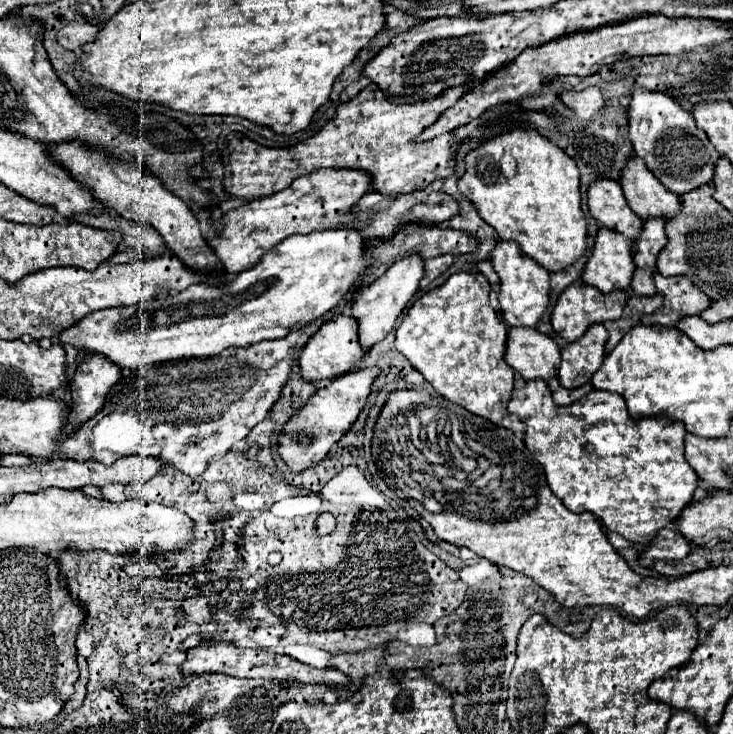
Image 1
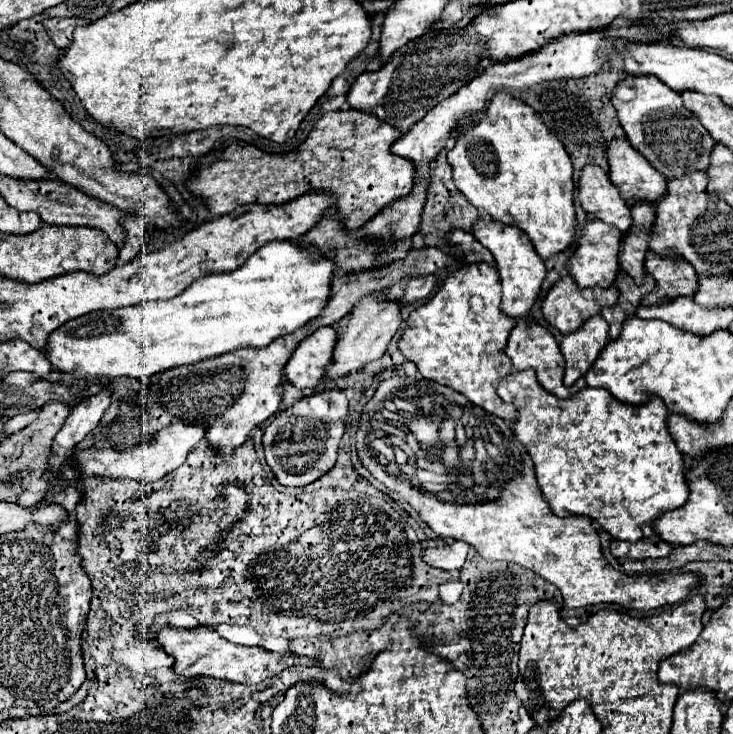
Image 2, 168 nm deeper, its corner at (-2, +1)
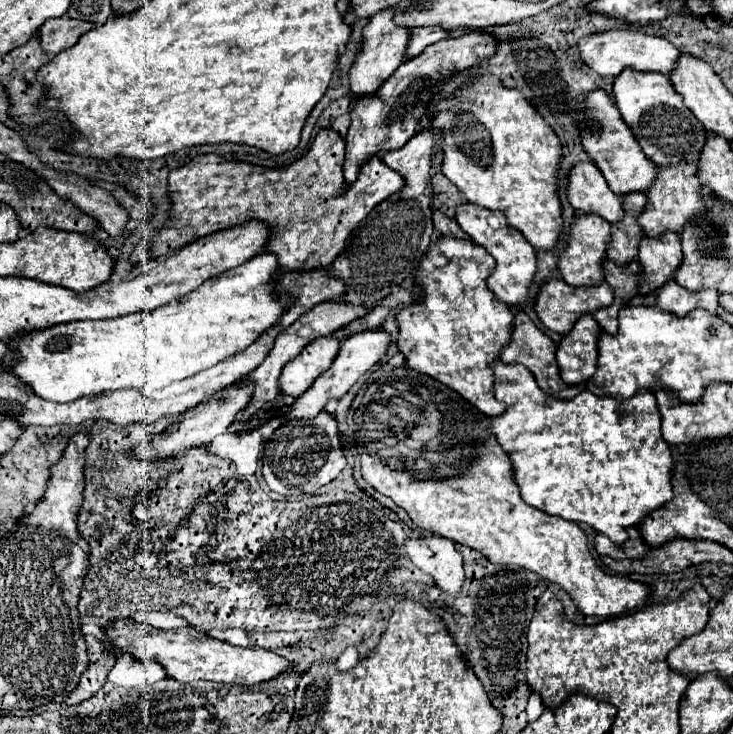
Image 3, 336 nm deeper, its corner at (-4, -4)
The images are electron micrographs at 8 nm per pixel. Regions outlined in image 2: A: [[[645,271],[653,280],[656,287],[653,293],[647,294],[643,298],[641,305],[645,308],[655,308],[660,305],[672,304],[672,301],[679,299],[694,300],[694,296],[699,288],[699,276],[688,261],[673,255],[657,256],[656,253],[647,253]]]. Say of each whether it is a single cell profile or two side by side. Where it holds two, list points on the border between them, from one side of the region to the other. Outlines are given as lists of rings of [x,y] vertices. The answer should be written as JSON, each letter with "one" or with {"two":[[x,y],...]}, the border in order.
{"A":"one"}

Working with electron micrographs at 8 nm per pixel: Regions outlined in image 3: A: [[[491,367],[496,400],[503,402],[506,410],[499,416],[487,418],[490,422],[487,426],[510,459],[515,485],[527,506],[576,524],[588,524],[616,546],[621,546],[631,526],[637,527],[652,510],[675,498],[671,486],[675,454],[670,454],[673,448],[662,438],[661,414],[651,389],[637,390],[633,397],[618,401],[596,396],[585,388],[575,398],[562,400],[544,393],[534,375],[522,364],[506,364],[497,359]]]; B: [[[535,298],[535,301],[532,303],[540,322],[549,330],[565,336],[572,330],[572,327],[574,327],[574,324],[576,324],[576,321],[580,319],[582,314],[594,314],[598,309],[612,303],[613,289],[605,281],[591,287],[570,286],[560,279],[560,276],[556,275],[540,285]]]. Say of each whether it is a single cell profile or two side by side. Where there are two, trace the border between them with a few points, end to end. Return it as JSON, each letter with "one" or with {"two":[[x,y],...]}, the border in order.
{"A":"one","B":"one"}

